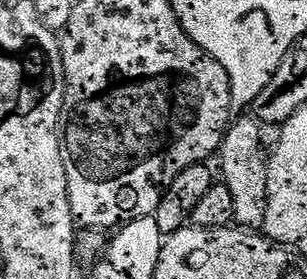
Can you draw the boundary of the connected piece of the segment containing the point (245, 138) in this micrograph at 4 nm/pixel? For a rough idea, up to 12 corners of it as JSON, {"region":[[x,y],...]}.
{"region":[[256,119],[230,123],[220,179],[242,229],[264,229],[267,148]]}

